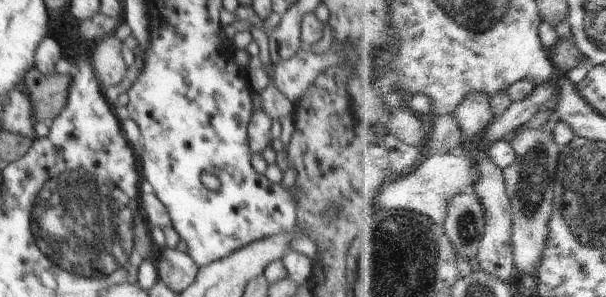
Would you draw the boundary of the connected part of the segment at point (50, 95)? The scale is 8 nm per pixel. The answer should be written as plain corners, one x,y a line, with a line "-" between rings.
36,64
28,69
23,80
29,90
35,122
51,123
66,106
72,74
62,76
56,72
45,75

